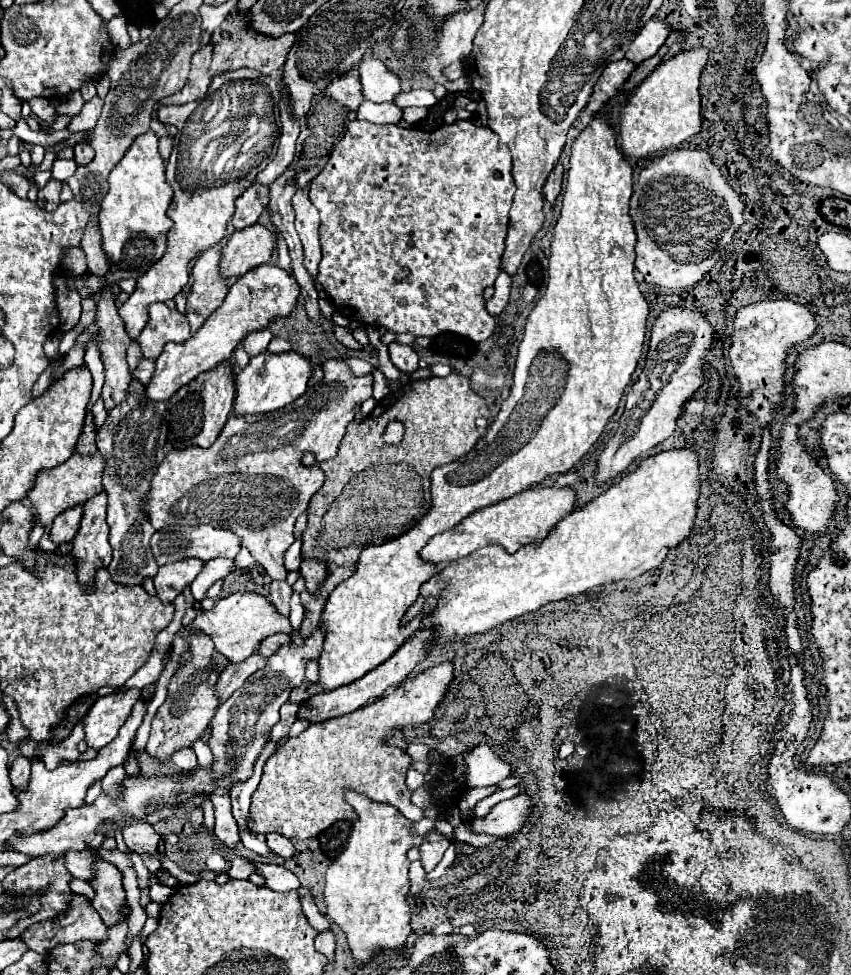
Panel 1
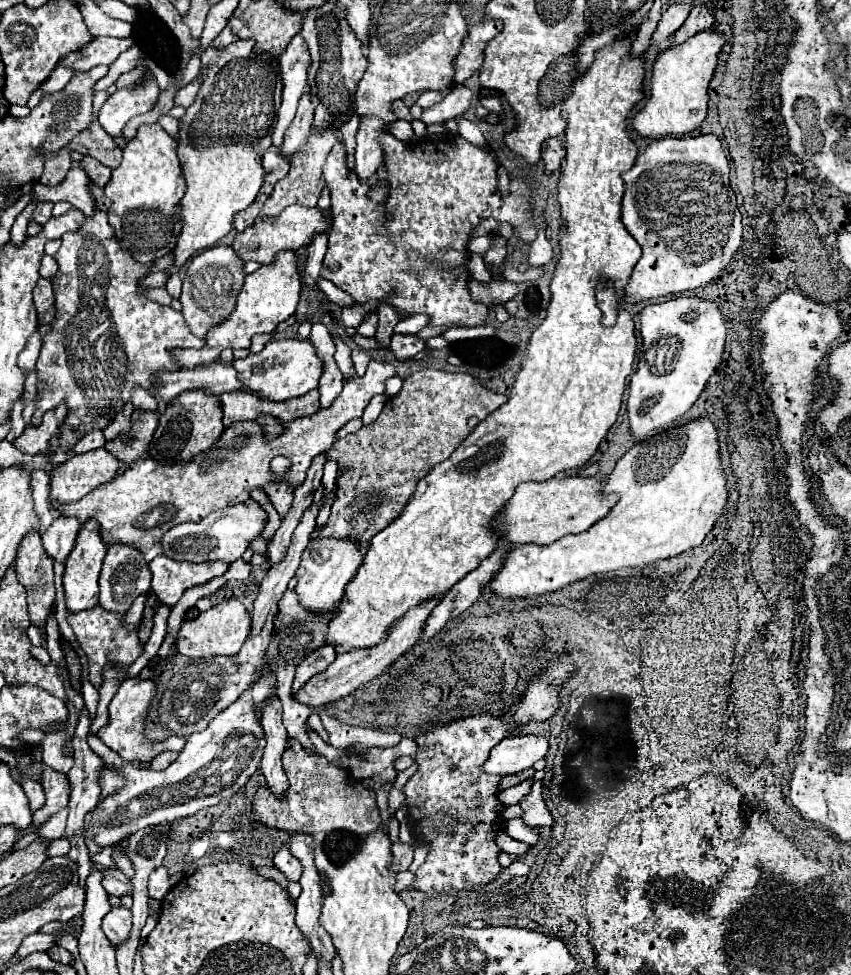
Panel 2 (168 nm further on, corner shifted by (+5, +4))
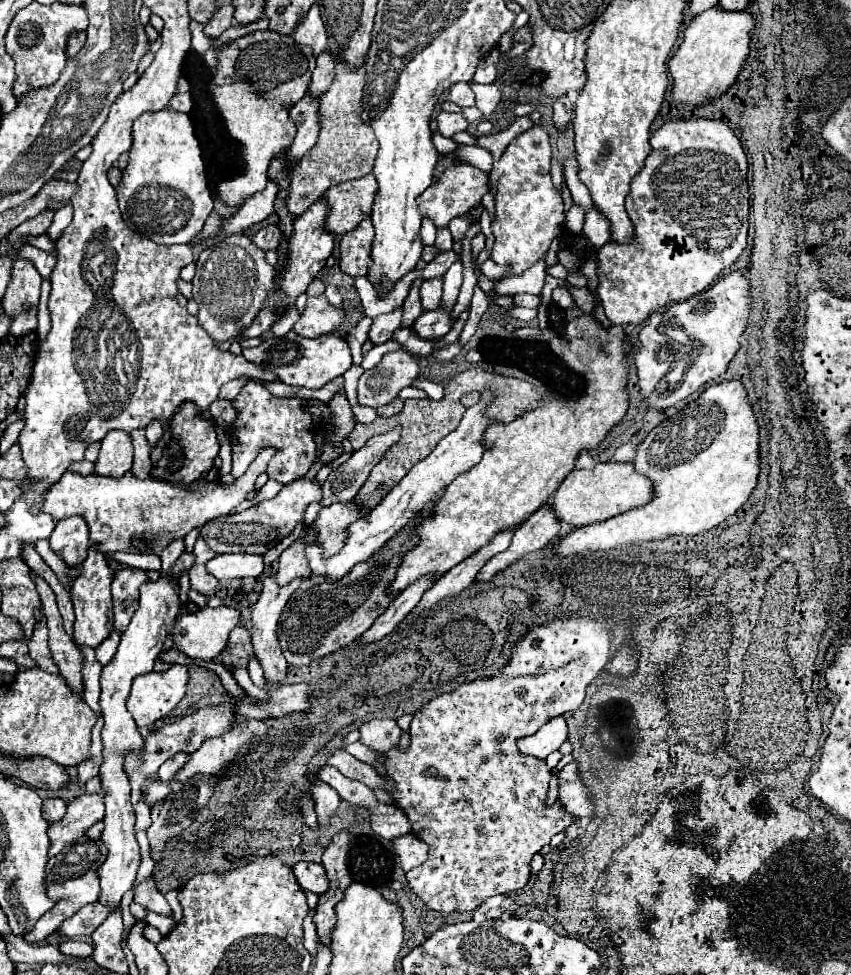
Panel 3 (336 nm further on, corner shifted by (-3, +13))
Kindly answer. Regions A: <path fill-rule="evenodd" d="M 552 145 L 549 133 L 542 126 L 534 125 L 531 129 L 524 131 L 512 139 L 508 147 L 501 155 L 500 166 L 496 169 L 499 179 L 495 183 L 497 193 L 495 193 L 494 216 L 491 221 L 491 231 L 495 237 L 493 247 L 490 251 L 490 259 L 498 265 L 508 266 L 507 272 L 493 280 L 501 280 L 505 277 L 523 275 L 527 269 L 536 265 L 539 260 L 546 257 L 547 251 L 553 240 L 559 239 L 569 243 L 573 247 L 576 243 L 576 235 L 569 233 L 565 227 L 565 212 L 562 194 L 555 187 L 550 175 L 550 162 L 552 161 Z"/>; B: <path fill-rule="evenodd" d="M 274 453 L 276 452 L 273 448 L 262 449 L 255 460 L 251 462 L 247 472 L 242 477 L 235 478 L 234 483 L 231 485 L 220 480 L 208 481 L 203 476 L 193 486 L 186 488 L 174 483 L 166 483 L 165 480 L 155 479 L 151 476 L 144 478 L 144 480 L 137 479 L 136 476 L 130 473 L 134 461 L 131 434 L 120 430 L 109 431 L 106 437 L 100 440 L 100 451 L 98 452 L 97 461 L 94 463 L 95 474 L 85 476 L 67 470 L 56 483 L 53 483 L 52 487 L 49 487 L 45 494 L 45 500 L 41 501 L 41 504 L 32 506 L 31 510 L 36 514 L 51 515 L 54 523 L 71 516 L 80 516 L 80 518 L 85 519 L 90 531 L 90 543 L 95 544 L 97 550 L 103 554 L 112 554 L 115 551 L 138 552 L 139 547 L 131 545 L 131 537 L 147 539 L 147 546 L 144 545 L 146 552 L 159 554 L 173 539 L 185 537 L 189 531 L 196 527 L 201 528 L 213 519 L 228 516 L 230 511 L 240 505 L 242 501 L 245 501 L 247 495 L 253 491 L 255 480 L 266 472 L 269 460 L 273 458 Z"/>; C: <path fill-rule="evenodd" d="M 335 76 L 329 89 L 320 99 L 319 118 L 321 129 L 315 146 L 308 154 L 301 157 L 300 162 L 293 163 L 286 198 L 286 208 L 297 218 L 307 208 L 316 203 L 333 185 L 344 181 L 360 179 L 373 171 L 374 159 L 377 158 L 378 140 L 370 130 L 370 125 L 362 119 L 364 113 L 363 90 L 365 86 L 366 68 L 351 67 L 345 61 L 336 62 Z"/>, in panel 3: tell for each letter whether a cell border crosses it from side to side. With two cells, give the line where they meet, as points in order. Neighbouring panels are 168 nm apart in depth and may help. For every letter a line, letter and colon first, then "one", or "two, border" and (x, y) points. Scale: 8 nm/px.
A: one
B: two, border (129, 472), (119, 477), (95, 474)
C: one

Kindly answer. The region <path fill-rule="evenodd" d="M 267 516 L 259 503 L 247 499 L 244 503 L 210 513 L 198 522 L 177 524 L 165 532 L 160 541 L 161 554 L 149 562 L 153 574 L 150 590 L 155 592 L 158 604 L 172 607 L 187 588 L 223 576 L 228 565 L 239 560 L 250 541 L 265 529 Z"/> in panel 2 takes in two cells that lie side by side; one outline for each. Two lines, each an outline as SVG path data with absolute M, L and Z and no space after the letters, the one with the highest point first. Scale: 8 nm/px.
M247 499L244 503L210 513L198 522L177 524L162 536L161 554L177 561L195 563L221 561L229 565L239 560L250 541L265 529L267 516L267 512L259 506L259 503Z
M160 554L149 562L149 568L153 574L150 590L155 592L158 604L172 607L179 602L187 588L223 576L228 564L221 561L177 561Z

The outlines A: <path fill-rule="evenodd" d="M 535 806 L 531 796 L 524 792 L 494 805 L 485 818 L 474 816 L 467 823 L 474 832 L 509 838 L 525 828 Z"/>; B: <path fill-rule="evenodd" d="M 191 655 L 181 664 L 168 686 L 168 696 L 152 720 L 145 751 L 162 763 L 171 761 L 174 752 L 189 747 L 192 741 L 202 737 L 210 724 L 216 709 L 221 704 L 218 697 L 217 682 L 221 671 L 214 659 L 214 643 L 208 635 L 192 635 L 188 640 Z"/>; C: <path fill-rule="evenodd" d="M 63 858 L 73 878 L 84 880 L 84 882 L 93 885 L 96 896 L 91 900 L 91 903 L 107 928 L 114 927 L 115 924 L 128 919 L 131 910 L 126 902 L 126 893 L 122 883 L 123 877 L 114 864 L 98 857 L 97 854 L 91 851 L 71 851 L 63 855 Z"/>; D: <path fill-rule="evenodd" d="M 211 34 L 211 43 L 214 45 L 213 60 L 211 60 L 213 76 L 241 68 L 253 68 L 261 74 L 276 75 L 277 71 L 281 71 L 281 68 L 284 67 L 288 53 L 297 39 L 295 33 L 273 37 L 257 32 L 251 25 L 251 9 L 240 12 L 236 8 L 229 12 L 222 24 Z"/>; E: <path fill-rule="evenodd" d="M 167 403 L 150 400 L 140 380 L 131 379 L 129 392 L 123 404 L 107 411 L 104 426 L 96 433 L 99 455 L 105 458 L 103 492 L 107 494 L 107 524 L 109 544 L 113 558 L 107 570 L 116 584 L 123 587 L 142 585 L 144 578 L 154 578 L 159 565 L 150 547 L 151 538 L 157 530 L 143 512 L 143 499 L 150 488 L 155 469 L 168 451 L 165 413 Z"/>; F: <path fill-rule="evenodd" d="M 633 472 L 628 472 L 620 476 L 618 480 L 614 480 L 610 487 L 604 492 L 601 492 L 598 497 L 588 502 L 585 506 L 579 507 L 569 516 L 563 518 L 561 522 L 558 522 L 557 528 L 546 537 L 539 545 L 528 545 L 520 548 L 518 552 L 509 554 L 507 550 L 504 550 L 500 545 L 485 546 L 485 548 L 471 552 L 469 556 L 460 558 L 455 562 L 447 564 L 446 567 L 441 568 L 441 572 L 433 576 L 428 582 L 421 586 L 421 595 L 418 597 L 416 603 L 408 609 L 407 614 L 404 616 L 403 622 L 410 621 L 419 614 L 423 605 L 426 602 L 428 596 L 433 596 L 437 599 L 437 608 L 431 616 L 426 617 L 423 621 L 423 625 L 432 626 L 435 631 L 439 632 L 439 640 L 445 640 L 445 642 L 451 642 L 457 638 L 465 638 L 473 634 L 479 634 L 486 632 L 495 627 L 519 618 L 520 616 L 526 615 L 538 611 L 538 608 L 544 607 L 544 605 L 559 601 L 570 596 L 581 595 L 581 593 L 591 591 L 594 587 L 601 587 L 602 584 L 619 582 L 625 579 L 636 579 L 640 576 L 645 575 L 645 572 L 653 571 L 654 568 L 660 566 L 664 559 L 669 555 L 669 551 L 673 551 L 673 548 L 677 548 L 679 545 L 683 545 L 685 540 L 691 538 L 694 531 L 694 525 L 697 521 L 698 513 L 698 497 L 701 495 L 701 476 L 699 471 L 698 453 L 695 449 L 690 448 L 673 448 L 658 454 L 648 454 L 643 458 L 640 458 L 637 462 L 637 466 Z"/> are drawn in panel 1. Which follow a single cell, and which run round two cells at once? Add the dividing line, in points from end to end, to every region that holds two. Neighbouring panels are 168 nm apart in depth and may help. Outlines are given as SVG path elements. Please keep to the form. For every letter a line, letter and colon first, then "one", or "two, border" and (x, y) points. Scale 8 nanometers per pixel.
A: one
B: one
C: two, border (97, 857), (92, 865), (96, 873), (92, 883)
D: one
E: one
F: one

